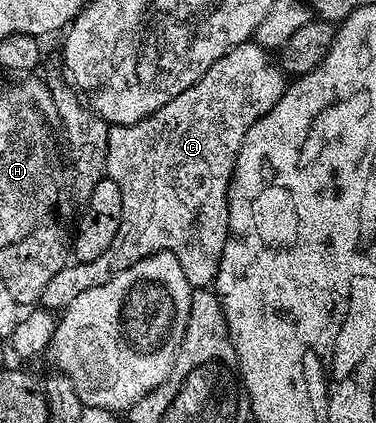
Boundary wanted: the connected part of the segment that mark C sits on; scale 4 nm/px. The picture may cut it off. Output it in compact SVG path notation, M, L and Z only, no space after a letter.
M256 41L235 45L227 54L220 55L211 69L195 81L195 85L183 89L179 97L167 101L167 105L143 121L135 125L110 126L105 171L123 193L123 221L119 221L119 233L115 233L115 241L111 241L103 257L95 257L95 261L86 263L70 262L51 281L47 281L39 300L42 308L60 312L69 307L79 293L87 293L87 289L95 289L95 285L111 281L115 273L160 251L169 251L176 257L190 287L209 289L214 286L223 245L229 236L229 182L243 137L247 137L247 129L251 129L259 117L277 104L287 86L287 76L280 62L269 55L272 54Z

